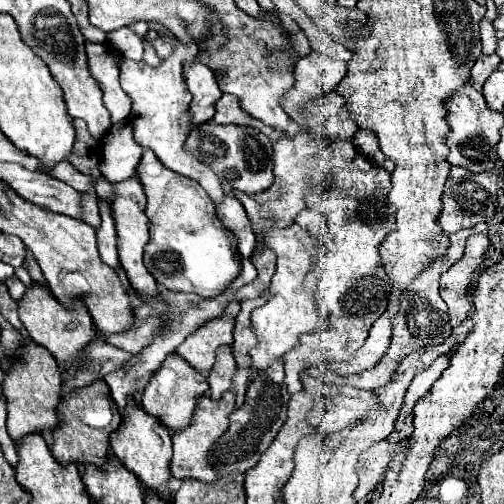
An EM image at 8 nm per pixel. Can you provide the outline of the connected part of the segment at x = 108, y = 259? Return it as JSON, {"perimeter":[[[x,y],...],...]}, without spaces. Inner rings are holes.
{"perimeter":[[[100,211],[100,217],[102,217],[102,225],[96,231],[98,251],[106,265],[116,268],[120,265],[120,261],[118,261],[114,221],[112,221],[110,211],[106,211],[106,213]]]}

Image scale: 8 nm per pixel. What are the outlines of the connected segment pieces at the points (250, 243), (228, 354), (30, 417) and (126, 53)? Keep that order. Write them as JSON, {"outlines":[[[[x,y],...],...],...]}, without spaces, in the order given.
{"outlines":[[[[224,193],[222,203],[216,207],[216,215],[224,223],[224,227],[236,235],[240,255],[250,257],[256,249],[256,235],[242,203],[234,199],[234,195]]],[[[222,345],[216,351],[216,363],[214,363],[214,367],[208,375],[212,399],[220,399],[224,391],[232,389],[234,371],[236,371],[236,363],[234,363],[234,357],[232,357],[232,349],[228,345]]],[[[34,341],[24,343],[16,363],[12,363],[10,371],[4,373],[2,391],[8,407],[8,433],[16,443],[20,443],[20,439],[28,433],[44,433],[58,427],[60,419],[56,415],[56,407],[62,397],[62,375],[56,359],[42,345]]],[[[126,26],[124,29],[110,31],[108,41],[122,57],[130,57],[134,61],[142,59],[142,51],[144,51],[142,41],[129,27]]]]}

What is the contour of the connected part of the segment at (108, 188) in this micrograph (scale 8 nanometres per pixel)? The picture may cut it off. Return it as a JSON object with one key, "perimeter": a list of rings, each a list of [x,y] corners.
{"perimeter":[[[98,177],[98,179],[94,181],[94,189],[96,189],[96,195],[98,195],[98,197],[108,199],[108,201],[112,201],[112,199],[114,199],[112,183],[110,183],[110,181],[106,181],[104,177]]]}

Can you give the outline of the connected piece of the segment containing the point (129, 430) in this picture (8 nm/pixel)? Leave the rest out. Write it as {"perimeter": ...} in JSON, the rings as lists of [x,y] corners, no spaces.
{"perimeter":[[[128,399],[126,409],[124,409],[124,419],[122,425],[110,435],[110,447],[112,453],[122,461],[124,467],[134,471],[134,475],[152,491],[156,491],[160,497],[170,499],[172,493],[168,489],[168,479],[170,479],[170,457],[172,457],[172,441],[170,441],[170,431],[166,425],[162,425],[154,415],[146,413],[134,399]]]}

